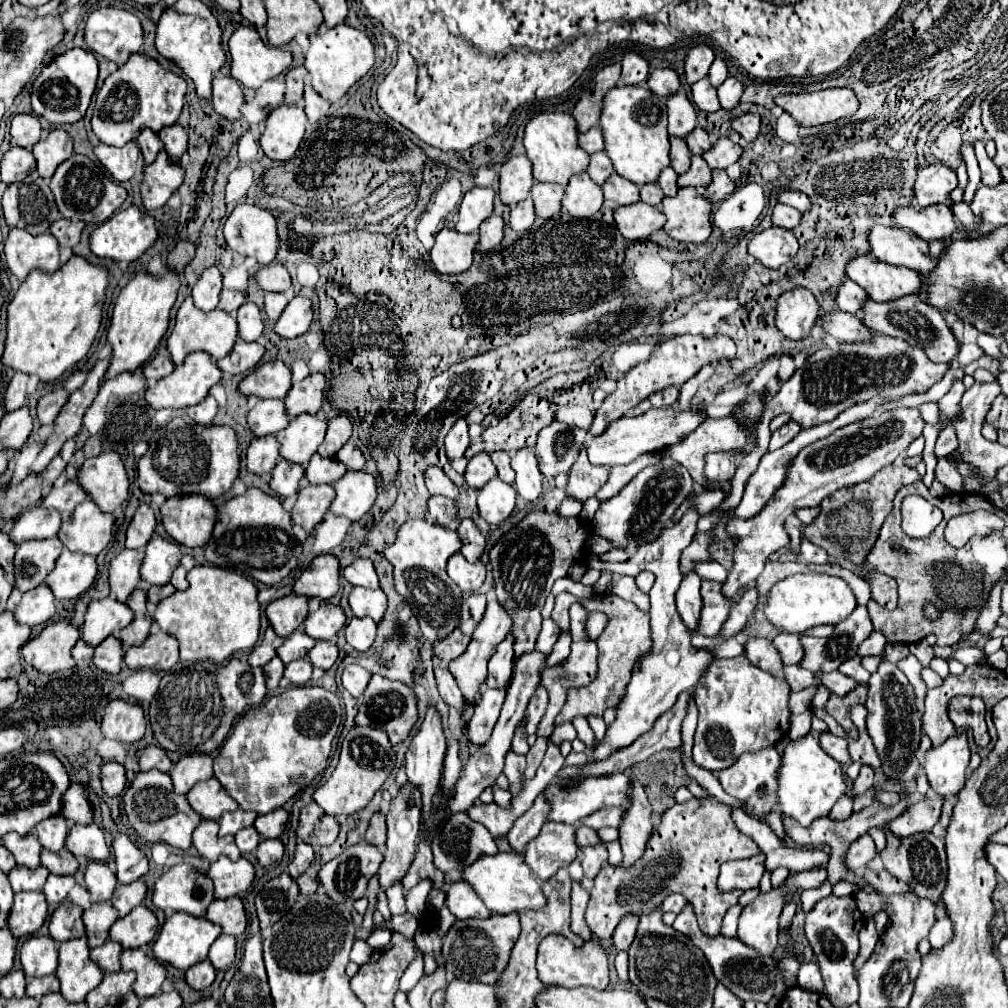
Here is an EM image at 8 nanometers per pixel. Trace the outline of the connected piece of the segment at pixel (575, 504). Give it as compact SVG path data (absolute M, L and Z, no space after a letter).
M566 497L559 509L559 514L562 517L578 517L582 510L583 503L580 503L573 498Z

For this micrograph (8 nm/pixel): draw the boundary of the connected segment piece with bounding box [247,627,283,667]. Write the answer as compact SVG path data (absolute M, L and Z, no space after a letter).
M267 627L263 639L255 645L255 649L251 651L251 655L249 655L249 659L247 659L249 665L253 665L253 667L263 667L265 663L269 663L269 661L275 657L275 649L277 649L281 643L283 643L283 639L277 637L271 627Z

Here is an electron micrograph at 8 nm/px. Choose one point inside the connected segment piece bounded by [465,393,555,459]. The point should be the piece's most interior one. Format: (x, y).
(520, 428)

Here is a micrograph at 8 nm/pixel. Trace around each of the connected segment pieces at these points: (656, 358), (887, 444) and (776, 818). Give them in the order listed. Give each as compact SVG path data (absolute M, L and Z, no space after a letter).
M683 333L683 335L675 335L663 343L659 343L655 347L655 351L651 353L651 357L645 363L637 363L631 371L627 371L619 381L617 381L617 389L607 395L607 399L603 401L603 405L597 409L593 425L591 425L591 435L599 435L603 433L603 429L607 429L607 425L611 421L617 421L619 417L623 417L629 409L633 409L641 399L649 397L655 391L661 391L669 385L683 385L685 381L689 381L703 365L707 363L717 363L723 357L733 359L735 357L735 343L731 341L731 337L727 335L713 335L711 339L705 335L691 335L691 333Z
M893 409L877 417L855 421L847 427L833 431L829 437L819 439L797 453L789 465L789 473L783 485L773 493L763 511L751 521L739 521L729 517L725 523L727 535L735 541L733 569L729 571L727 581L723 583L723 597L733 601L749 583L753 583L767 557L789 545L789 535L783 529L783 521L799 507L817 507L833 491L871 479L877 471L891 465L923 431L925 421L921 419L919 409Z
M773 809L773 811L765 817L765 823L771 827L771 831L773 831L781 841L787 839L787 835L785 835L785 831L783 831L783 825L781 825L781 813L779 813L779 811Z

